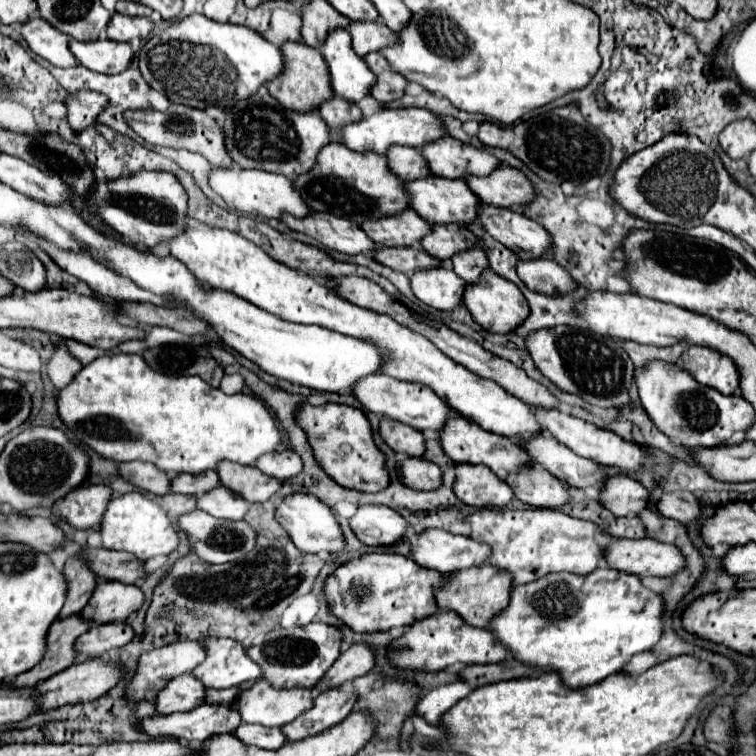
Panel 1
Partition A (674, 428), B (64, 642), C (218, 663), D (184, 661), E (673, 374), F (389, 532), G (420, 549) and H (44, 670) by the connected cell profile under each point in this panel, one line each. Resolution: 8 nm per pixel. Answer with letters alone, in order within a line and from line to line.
A E
B H
C
D
F
G

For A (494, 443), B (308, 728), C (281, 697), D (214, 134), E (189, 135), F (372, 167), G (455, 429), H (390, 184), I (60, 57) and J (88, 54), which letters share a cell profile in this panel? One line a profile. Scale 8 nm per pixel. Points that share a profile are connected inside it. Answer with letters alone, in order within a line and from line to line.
A G
B
C
D E
F H
I
J

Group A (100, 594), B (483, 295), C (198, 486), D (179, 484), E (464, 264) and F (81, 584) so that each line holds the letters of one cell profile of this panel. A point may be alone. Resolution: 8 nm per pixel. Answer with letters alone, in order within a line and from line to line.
A
B
C D
E
F

